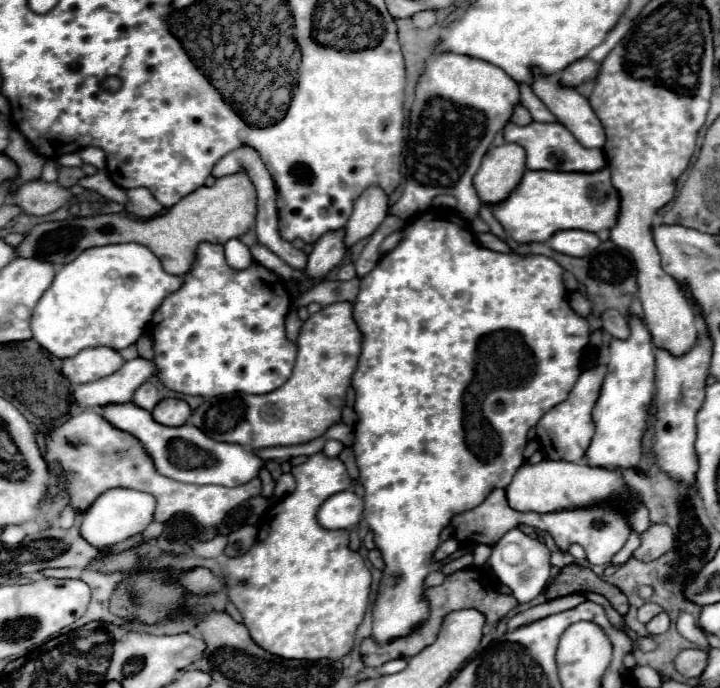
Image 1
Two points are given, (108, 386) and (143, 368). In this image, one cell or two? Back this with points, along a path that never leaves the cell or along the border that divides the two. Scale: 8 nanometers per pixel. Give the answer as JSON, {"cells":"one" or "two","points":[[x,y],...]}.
{"cells":"one","points":[[128,385]]}

